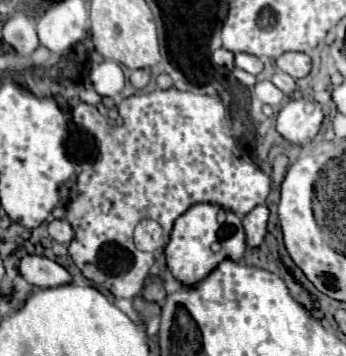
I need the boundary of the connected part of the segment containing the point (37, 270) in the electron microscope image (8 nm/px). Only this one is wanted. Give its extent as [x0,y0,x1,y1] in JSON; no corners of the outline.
[19,256,71,288]

